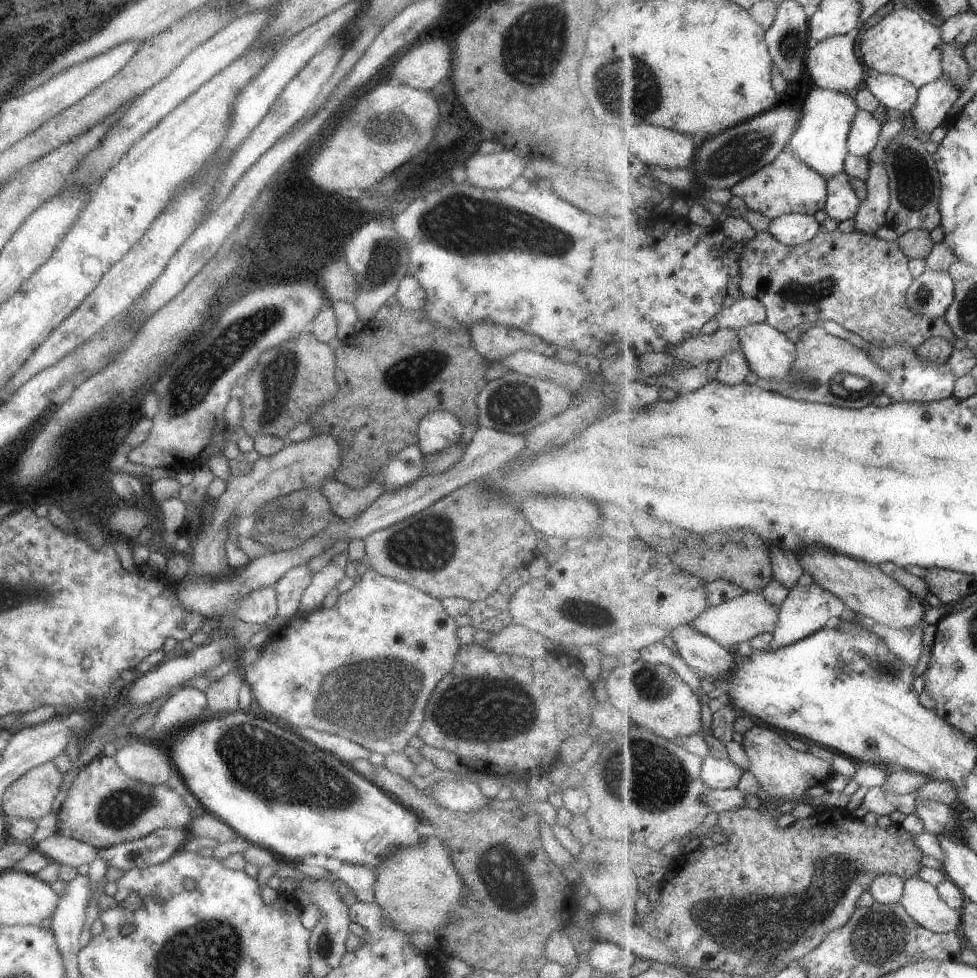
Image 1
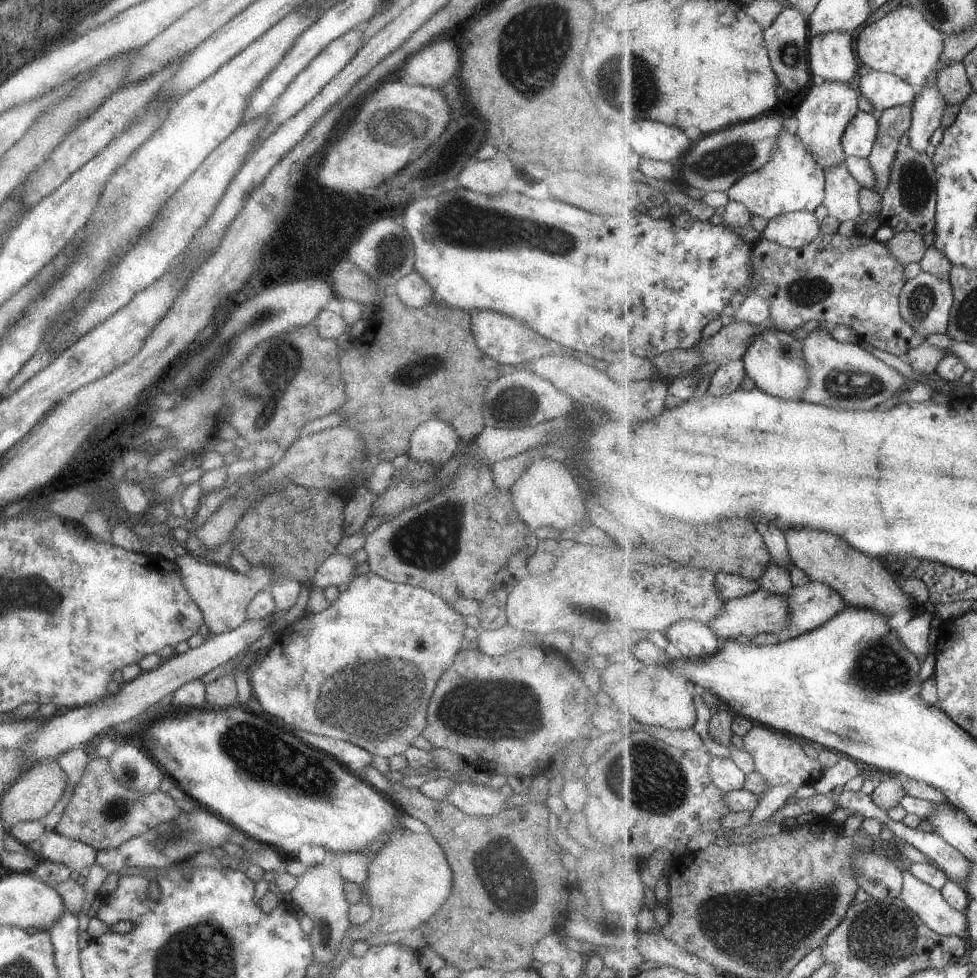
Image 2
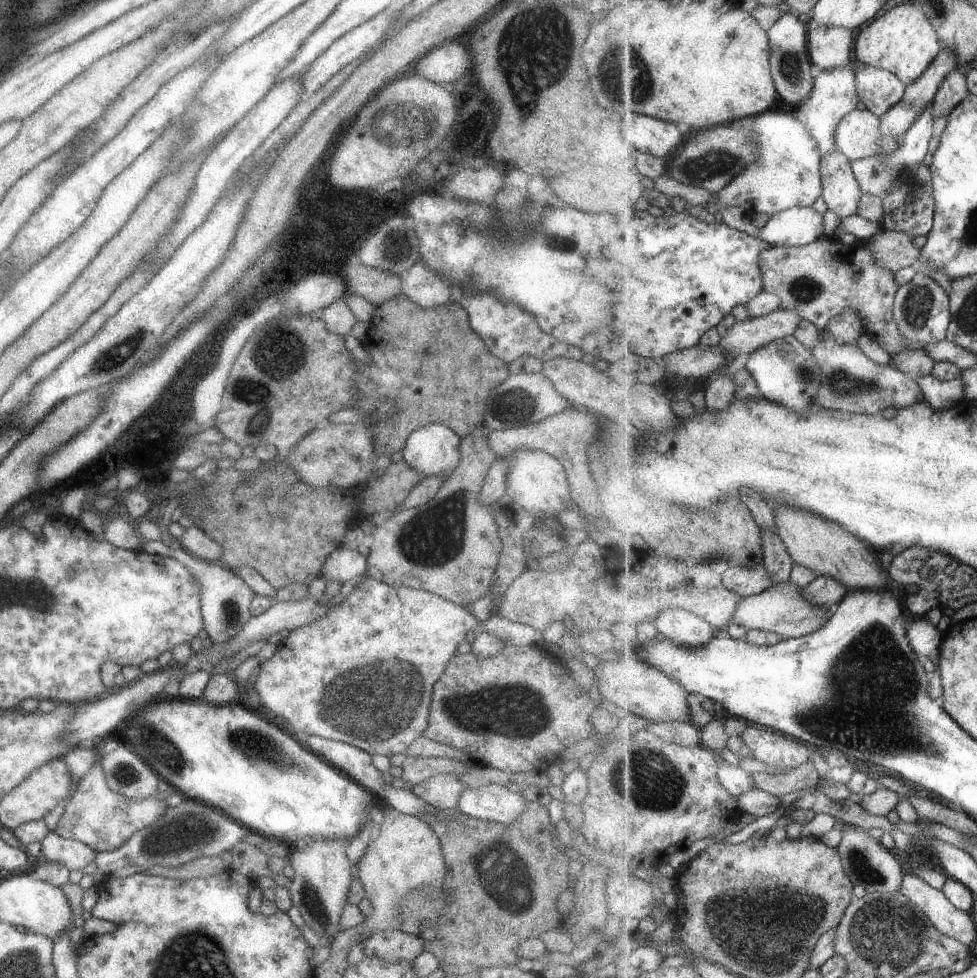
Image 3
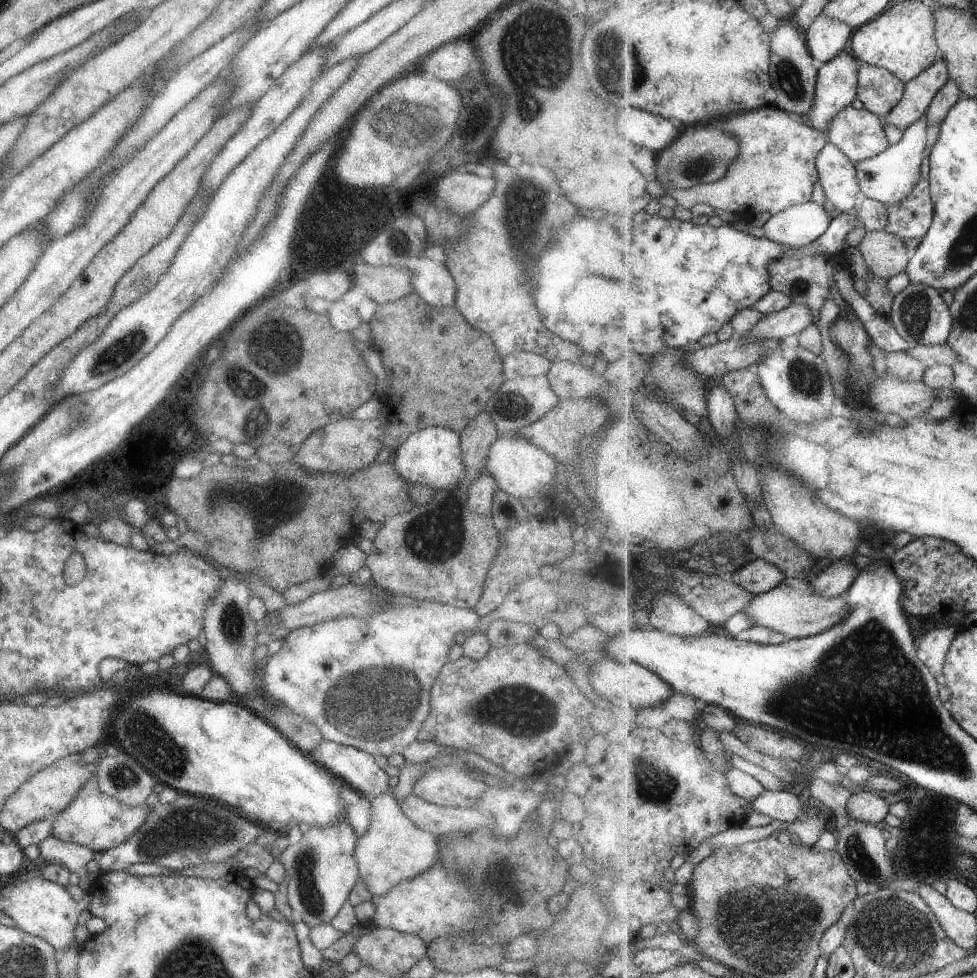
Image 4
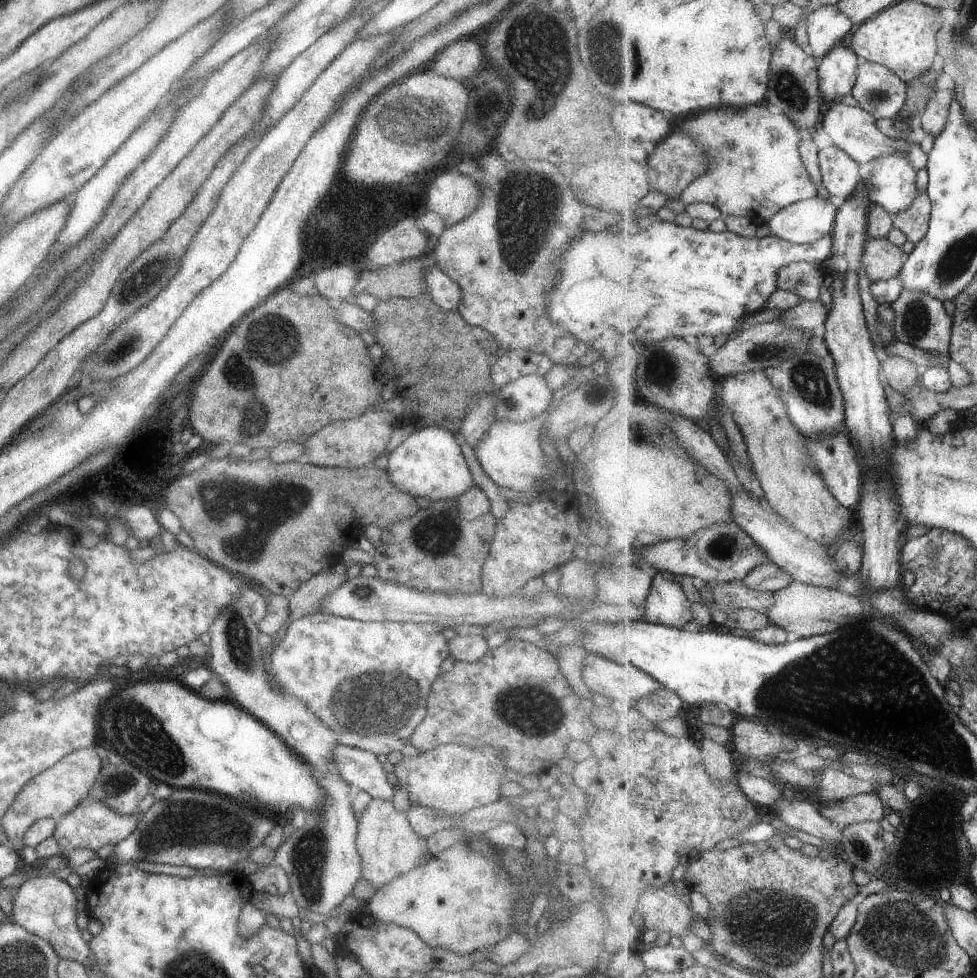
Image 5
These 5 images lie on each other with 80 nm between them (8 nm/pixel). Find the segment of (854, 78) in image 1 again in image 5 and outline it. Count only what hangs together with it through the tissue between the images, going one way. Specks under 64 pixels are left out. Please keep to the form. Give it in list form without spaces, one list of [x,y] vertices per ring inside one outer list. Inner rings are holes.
[[[837,3],[822,5],[807,16],[807,34],[813,55],[823,58],[834,46],[847,40],[853,33],[854,20],[843,12]]]

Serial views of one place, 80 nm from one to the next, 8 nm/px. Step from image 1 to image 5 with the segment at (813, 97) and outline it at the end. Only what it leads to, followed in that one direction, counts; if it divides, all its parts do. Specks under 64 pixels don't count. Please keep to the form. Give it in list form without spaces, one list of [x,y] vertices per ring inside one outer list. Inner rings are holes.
[[[844,43],[834,46],[834,49],[819,59],[818,75],[826,109],[837,104],[831,101],[833,98],[853,94],[861,61],[853,47]]]

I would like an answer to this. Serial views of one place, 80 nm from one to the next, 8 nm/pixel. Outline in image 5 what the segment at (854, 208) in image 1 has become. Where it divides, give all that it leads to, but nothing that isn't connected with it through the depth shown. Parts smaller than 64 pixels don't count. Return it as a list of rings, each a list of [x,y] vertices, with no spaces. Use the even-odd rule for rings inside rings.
[[[835,145],[821,149],[819,156],[821,184],[839,210],[862,184],[861,164],[848,152]]]

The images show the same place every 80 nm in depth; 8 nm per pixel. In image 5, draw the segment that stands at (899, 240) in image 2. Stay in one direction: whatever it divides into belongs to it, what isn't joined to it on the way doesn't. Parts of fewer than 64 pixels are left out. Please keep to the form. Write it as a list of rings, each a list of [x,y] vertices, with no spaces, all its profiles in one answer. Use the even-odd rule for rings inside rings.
[[[870,236],[866,242],[862,266],[867,278],[873,283],[879,280],[891,280],[899,278],[909,255],[886,238],[876,239]]]

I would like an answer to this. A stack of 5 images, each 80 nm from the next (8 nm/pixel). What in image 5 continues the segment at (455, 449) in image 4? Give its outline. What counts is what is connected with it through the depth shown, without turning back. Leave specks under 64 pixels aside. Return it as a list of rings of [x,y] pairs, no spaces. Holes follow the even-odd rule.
[[[429,425],[414,430],[403,442],[387,453],[387,468],[384,469],[389,482],[398,491],[407,493],[413,498],[425,498],[431,501],[456,499],[474,485],[467,463],[460,451],[460,446],[455,437],[443,426]]]

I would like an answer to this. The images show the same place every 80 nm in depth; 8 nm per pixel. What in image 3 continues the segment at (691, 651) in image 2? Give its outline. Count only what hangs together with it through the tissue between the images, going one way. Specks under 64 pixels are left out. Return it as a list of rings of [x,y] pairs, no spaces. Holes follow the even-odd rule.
[[[683,609],[663,611],[654,620],[652,632],[684,647],[708,645],[715,634],[719,633],[704,618]]]

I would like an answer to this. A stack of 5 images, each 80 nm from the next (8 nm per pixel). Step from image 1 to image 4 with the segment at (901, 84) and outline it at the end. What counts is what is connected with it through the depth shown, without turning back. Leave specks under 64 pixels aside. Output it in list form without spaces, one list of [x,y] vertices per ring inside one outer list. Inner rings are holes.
[[[865,63],[858,72],[858,99],[864,108],[881,118],[889,114],[902,101],[906,83],[883,67]]]

